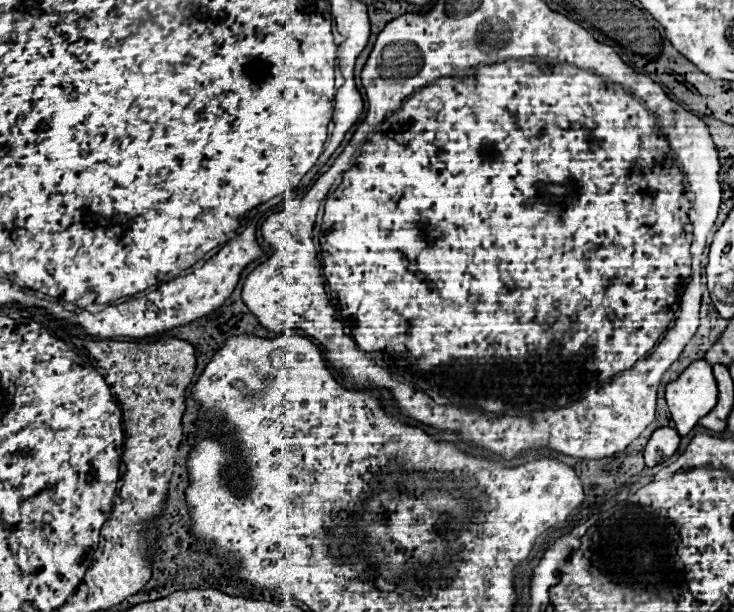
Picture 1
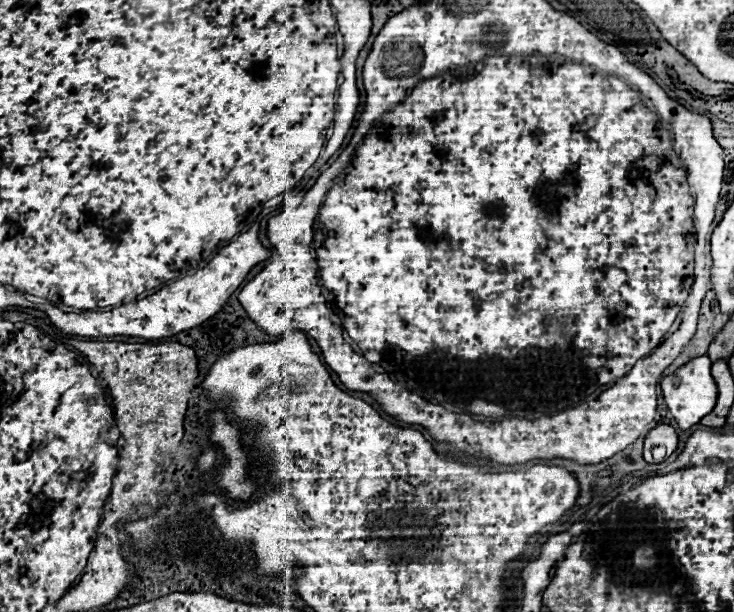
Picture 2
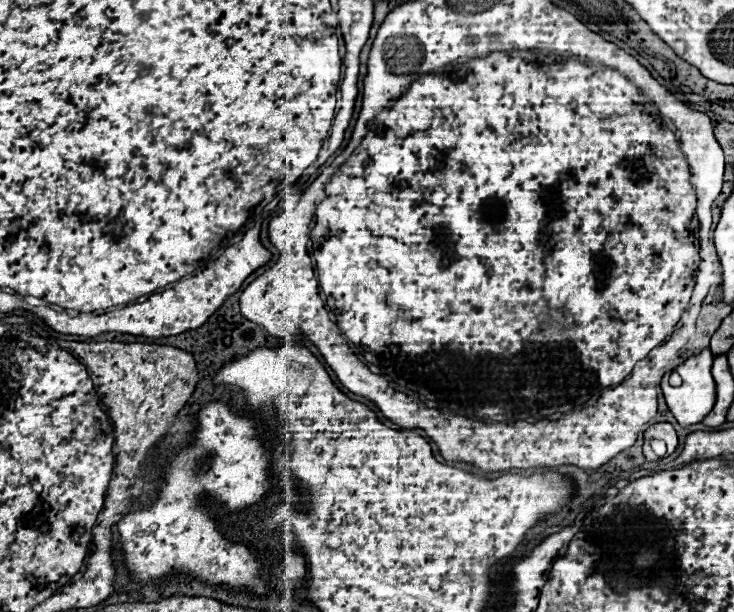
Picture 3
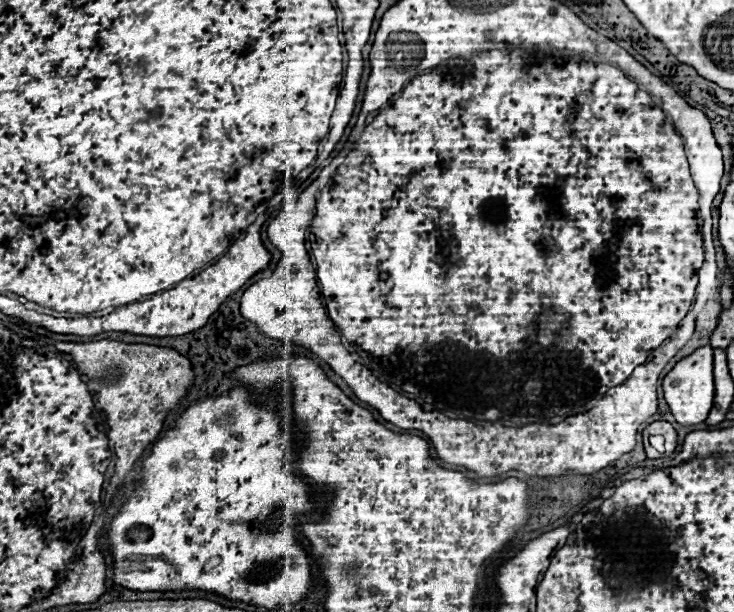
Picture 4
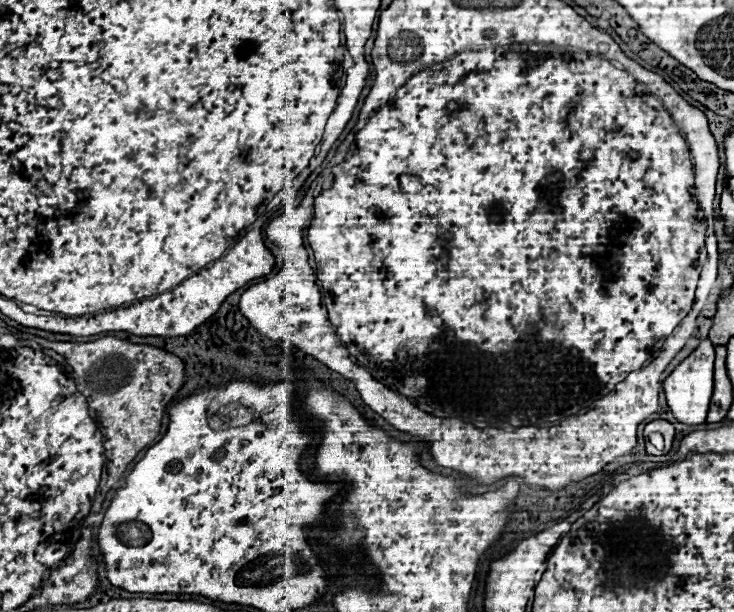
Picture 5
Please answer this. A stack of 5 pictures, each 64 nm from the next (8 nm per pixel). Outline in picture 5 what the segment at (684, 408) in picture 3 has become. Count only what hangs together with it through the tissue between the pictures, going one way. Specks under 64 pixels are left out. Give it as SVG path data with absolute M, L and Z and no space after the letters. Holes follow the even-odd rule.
M702 340L698 348L678 364L678 368L664 380L664 392L668 406L678 422L688 426L698 426L706 422L706 412L712 398L712 376L714 376L714 344Z

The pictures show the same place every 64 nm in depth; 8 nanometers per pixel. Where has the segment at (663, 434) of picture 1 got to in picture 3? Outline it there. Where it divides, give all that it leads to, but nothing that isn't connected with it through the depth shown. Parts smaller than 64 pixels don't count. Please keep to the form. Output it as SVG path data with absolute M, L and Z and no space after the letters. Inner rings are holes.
M658 422L658 424L652 424L646 432L644 432L644 454L646 454L646 460L658 460L658 456L652 452L652 448L650 448L650 440L652 438L660 438L660 440L664 440L666 442L666 446L668 446L668 456L676 450L676 446L678 446L678 436L676 436L676 432L674 432L674 428L672 428L672 424L668 424L668 422Z

